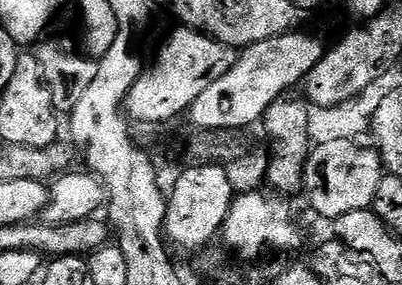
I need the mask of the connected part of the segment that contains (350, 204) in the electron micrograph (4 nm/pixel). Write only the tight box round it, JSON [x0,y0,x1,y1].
[304,140,384,219]

